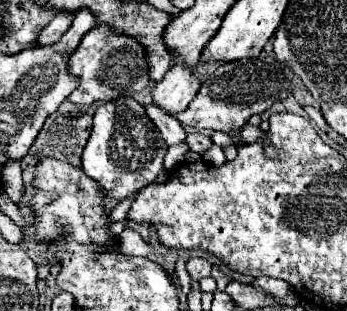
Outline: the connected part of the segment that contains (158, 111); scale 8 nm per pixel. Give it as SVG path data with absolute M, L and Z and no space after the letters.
M150 102L144 108L146 108L146 114L150 116L150 120L158 126L162 138L166 138L168 146L174 146L174 144L178 144L178 142L182 142L186 138L186 132L180 126L180 122L174 116L170 116L166 110L162 110L158 104Z

